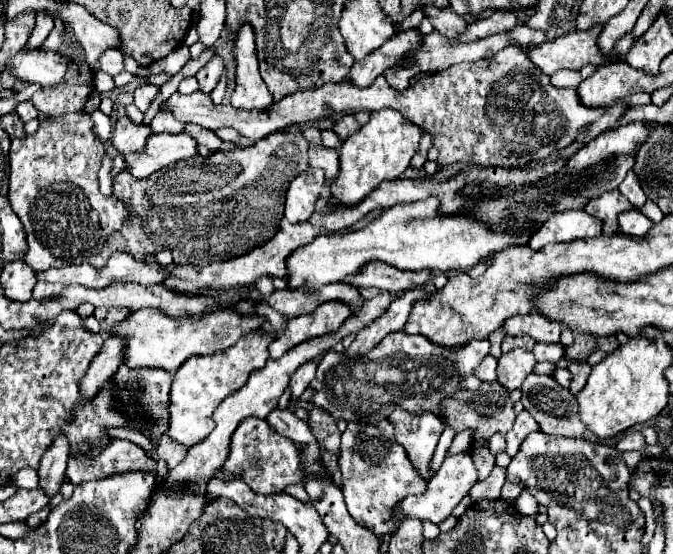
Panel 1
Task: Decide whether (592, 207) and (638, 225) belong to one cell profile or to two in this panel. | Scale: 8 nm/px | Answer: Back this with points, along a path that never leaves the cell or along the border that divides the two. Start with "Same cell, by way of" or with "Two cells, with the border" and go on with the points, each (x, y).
Two cells, with the border (619, 233), (619, 225), (617, 222), (619, 214), (621, 214), (621, 212), (632, 209)

